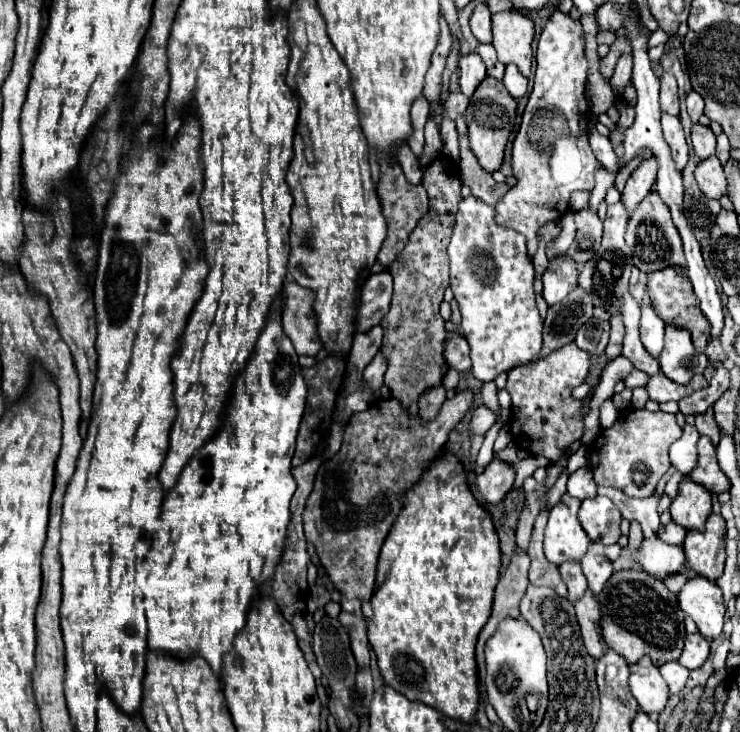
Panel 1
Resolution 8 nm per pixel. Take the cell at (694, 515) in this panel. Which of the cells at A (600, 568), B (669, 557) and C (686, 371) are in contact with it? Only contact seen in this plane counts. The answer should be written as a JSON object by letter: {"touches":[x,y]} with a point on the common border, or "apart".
{"A":"apart","B":"apart","C":"apart"}

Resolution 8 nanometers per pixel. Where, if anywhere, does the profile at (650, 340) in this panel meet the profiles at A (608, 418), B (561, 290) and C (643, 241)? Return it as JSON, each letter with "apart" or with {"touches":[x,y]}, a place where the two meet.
{"A":"apart","B":"apart","C":"apart"}

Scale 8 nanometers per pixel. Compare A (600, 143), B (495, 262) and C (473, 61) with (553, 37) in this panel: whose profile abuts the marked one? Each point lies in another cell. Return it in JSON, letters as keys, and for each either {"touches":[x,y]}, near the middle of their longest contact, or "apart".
{"A":{"touches":[591,146]},"B":{"touches":[515,231]},"C":"apart"}

